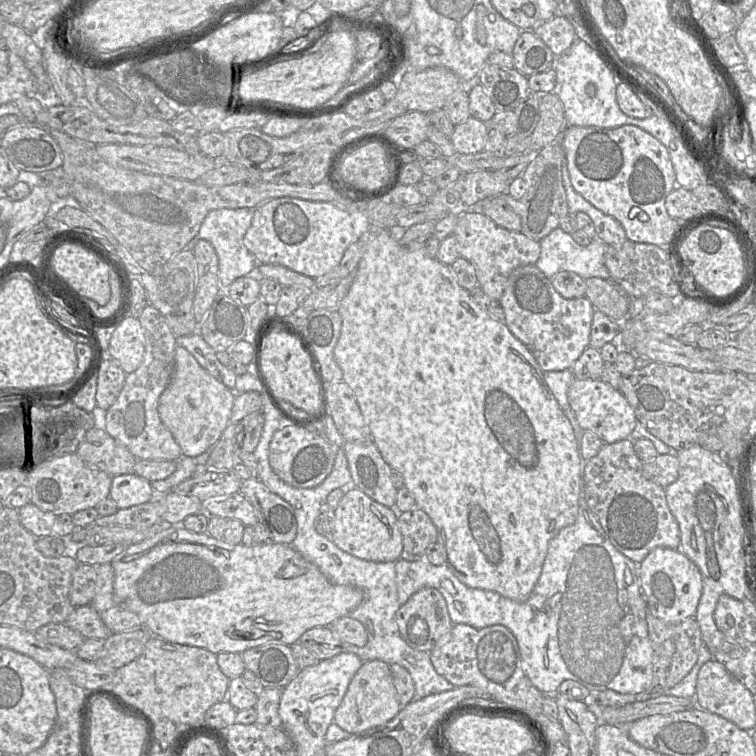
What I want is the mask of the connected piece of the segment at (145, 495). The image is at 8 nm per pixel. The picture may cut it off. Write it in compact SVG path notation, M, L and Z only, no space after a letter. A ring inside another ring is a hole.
M135 473L112 476L109 497L118 509L146 503L155 495L151 482Z

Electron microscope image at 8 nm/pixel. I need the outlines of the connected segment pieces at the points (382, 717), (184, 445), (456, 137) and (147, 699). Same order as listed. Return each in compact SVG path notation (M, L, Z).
M369 660L363 662L350 681L333 722L350 734L360 734L384 725L398 714L401 707L389 665L381 660Z
M184 347L175 348L175 368L171 380L158 400L158 413L175 441L181 448L182 456L196 457L213 447L222 436L230 422L232 406L236 393L210 375Z
M473 117L454 127L450 140L456 151L473 154L484 151L488 124Z
M151 637L138 658L114 670L111 684L106 688L123 703L145 713L152 723L168 719L175 723L179 730L187 725L204 723L204 715L212 705L227 701L229 681L218 665L216 654L204 648L170 643L161 638Z

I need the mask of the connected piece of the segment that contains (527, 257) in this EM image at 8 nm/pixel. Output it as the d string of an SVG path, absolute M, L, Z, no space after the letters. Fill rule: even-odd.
M469 210L458 216L453 235L458 241L459 256L470 261L476 270L478 285L492 299L499 301L511 272L524 265L535 264L540 256L540 243L522 232L496 225L480 210Z

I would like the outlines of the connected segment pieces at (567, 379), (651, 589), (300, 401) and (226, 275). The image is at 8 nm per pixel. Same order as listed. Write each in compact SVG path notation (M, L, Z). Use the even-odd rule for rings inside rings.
M547 371L543 373L543 378L556 401L558 402L561 410L569 419L580 447L584 430L580 427L576 416L568 402L568 390L575 379L572 371Z
M658 547L639 565L640 587L648 611L665 623L694 618L702 595L702 576L697 566L680 550Z
M274 329L263 341L261 364L267 382L276 397L282 402L294 404L309 415L319 414L321 405L318 383L309 356L295 336Z
M254 208L217 209L210 211L198 234L185 246L185 250L193 250L196 243L203 239L211 243L218 256L219 285L220 288L228 289L233 281L248 274L257 274L257 259L244 245L244 236L251 225Z

